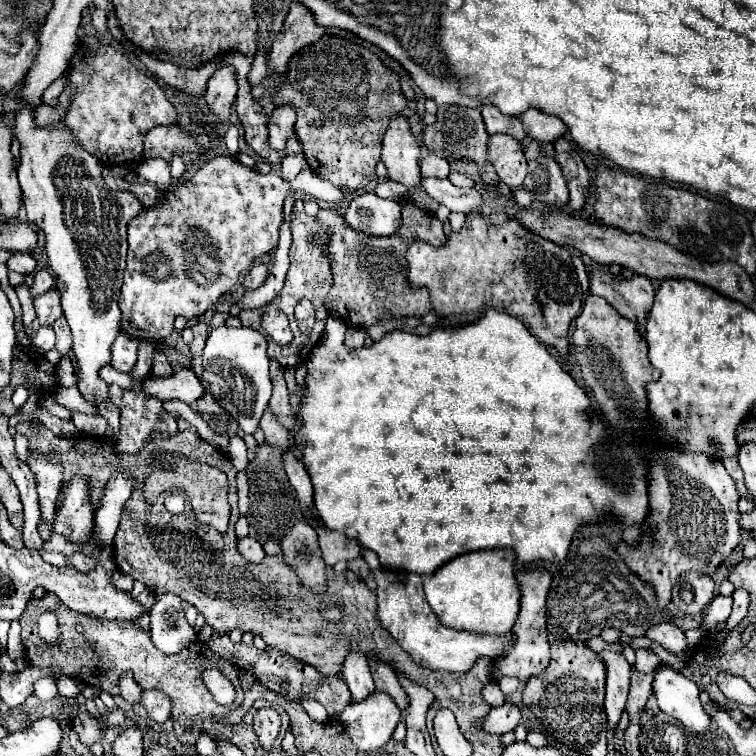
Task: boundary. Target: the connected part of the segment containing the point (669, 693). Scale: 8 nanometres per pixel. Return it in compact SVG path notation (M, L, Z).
M672 666L660 668L654 676L654 694L658 698L660 710L682 722L692 732L706 734L710 730L712 718L704 712L698 692L698 686L680 676Z

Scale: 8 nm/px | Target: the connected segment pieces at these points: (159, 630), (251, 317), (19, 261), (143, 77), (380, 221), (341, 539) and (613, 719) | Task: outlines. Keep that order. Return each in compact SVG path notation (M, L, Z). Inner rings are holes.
M176 594L156 596L150 608L150 634L164 654L176 654L196 640L196 630L188 624L182 600Z
M242 310L242 312L240 312L240 320L242 320L244 326L262 330L262 328L260 328L260 318L262 318L262 314L264 314L264 312L260 312L260 310Z
M14 252L6 264L10 270L20 272L20 274L32 274L36 270L36 260L24 252Z
M82 38L80 50L70 60L68 68L68 86L74 86L78 92L72 98L72 104L66 112L66 126L74 130L82 146L92 152L104 166L120 166L126 162L138 162L142 158L142 140L144 136L160 124L176 124L178 116L174 106L166 100L164 90L154 80L152 74L142 72L134 66L122 52L116 52L108 40L100 38Z
M373 192L354 196L344 218L352 230L368 232L372 236L392 236L402 224L400 204Z
M312 508L304 510L304 520L314 524L312 528L318 530L318 542L322 548L322 558L328 566L334 566L338 560L354 560L360 556L362 546L358 540L346 538L342 532L334 532L326 528L312 512Z
M602 650L600 658L606 666L606 714L608 714L608 726L616 728L620 714L626 706L628 686L630 686L630 664L620 652Z

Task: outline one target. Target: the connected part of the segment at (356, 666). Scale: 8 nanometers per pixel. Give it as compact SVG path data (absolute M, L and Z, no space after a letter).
M354 648L348 650L348 654L346 654L344 662L342 662L342 678L346 680L354 700L362 700L368 694L372 694L372 690L374 690L368 660L366 660L366 656L362 652L356 652Z

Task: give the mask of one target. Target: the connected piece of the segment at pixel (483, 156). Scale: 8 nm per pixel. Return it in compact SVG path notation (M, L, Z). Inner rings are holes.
M447 105L439 107L436 116L436 123L426 126L426 130L422 132L422 142L428 148L432 148L434 154L438 154L438 156L442 156L446 160L456 158L456 156L466 156L466 158L476 160L480 164L480 168L482 168L480 172L482 172L484 180L488 180L488 184L496 186L496 172L494 172L492 164L488 162L488 148L486 148L488 134L486 134L480 110L478 108ZM444 152L448 152L448 154L444 154Z

